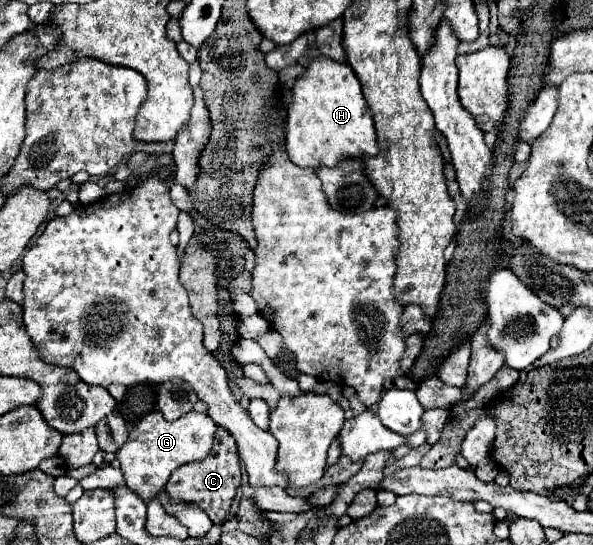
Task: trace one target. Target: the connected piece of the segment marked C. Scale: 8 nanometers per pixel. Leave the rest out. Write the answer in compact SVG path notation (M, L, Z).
M218 428L210 454L200 462L190 462L190 464L184 464L182 468L176 468L164 492L168 492L172 502L194 504L200 510L204 510L214 524L222 524L228 520L230 506L238 486L240 486L240 462L238 462L236 442L224 428Z

